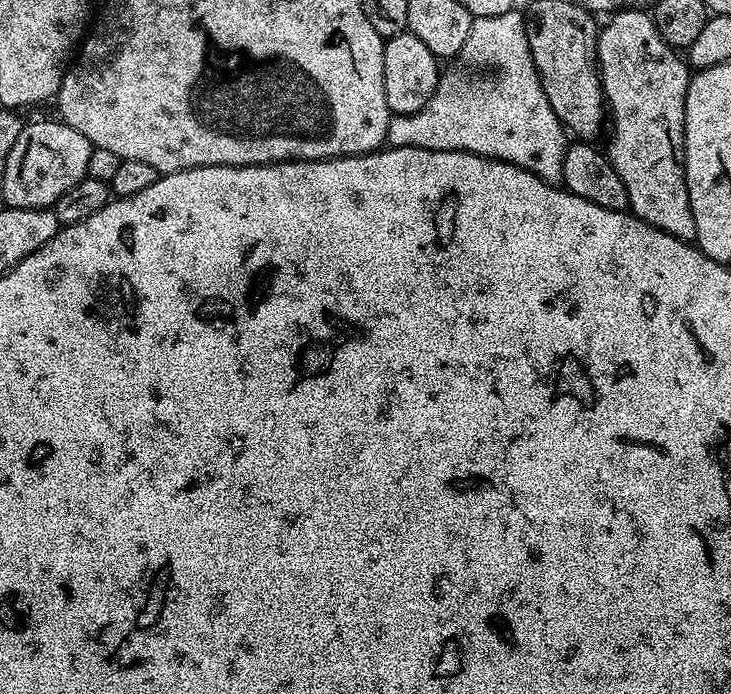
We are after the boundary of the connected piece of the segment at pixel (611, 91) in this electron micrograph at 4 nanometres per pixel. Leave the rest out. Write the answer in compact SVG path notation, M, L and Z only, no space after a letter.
M626 8L611 13L608 25L596 37L596 62L600 66L600 84L610 109L612 141L606 147L608 161L618 170L618 178L626 186L628 208L639 220L679 240L695 241L694 214L690 210L690 194L684 177L684 111L690 68L681 53L672 48L656 29L647 11Z

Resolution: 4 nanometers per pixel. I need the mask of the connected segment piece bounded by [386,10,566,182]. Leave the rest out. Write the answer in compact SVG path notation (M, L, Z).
M513 10L506 14L498 14L494 18L475 18L470 26L470 35L466 37L466 46L462 53L472 68L496 68L492 76L480 76L472 80L468 72L454 73L445 71L440 78L436 93L426 102L426 106L418 114L409 116L392 116L386 130L386 141L391 147L414 146L426 150L458 150L485 156L491 160L510 162L522 170L530 170L538 178L549 182L560 180L562 162L566 147L566 129L554 114L546 94L542 90L542 82L528 49L528 29L523 11Z

